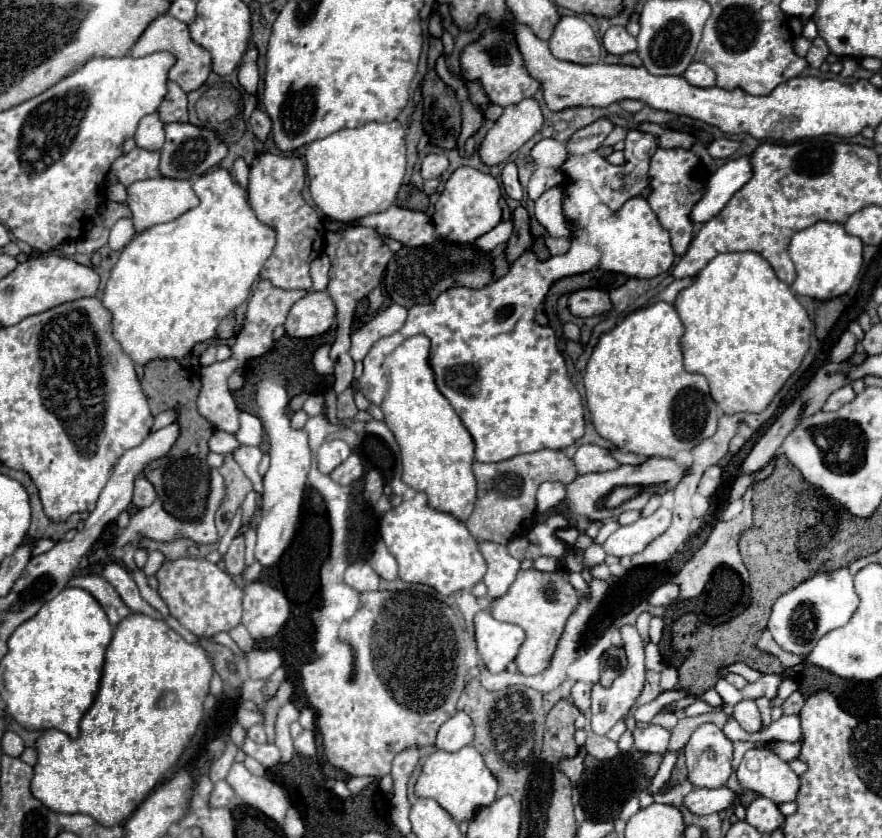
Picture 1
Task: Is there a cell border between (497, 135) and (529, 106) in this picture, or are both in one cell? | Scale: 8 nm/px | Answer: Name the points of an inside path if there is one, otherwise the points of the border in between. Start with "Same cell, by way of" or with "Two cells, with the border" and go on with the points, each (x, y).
Same cell, by way of (518, 125)

